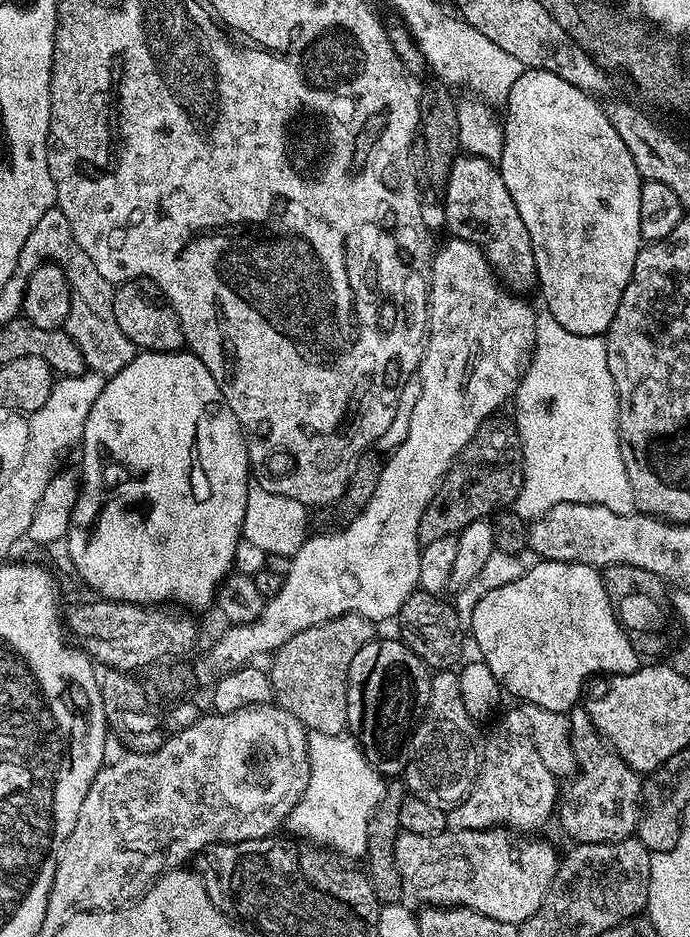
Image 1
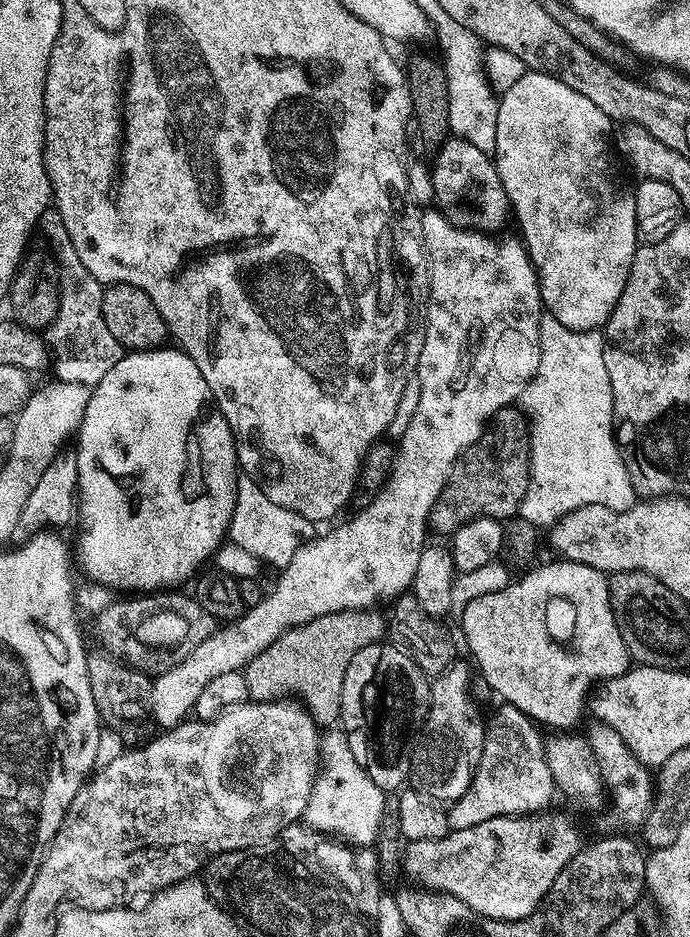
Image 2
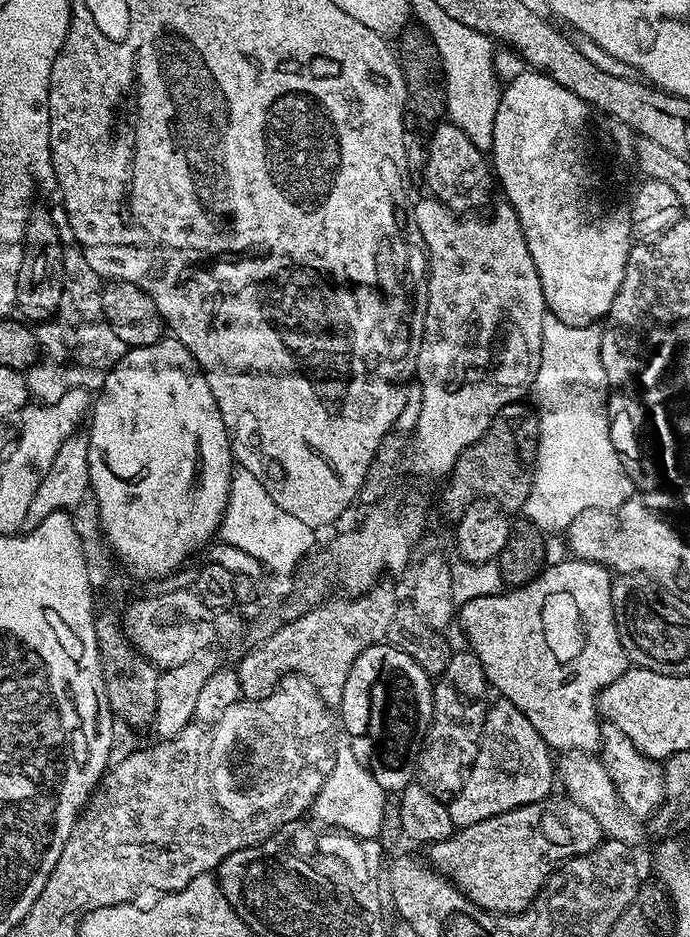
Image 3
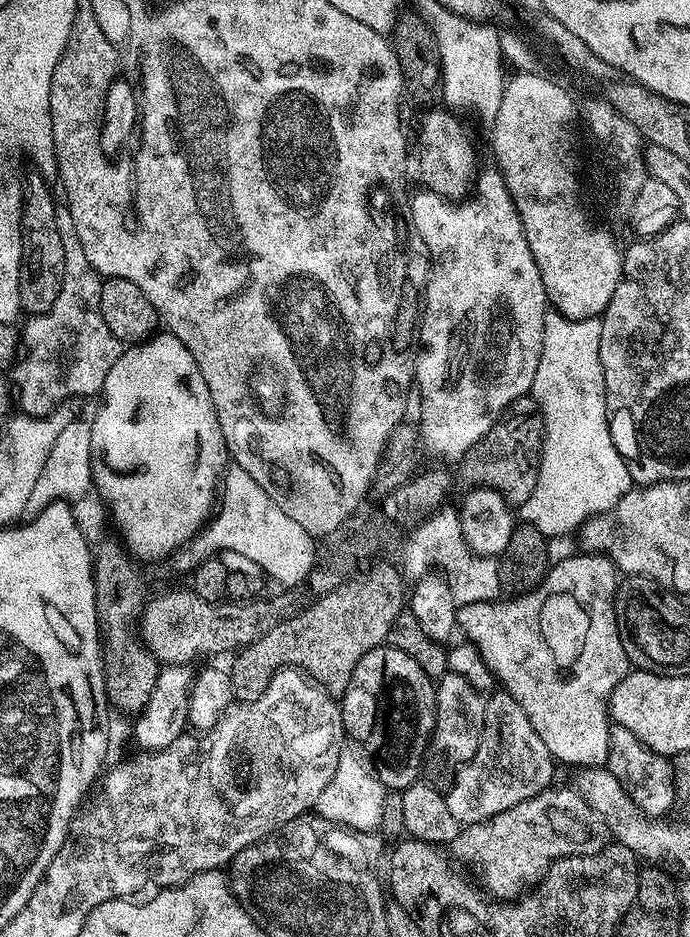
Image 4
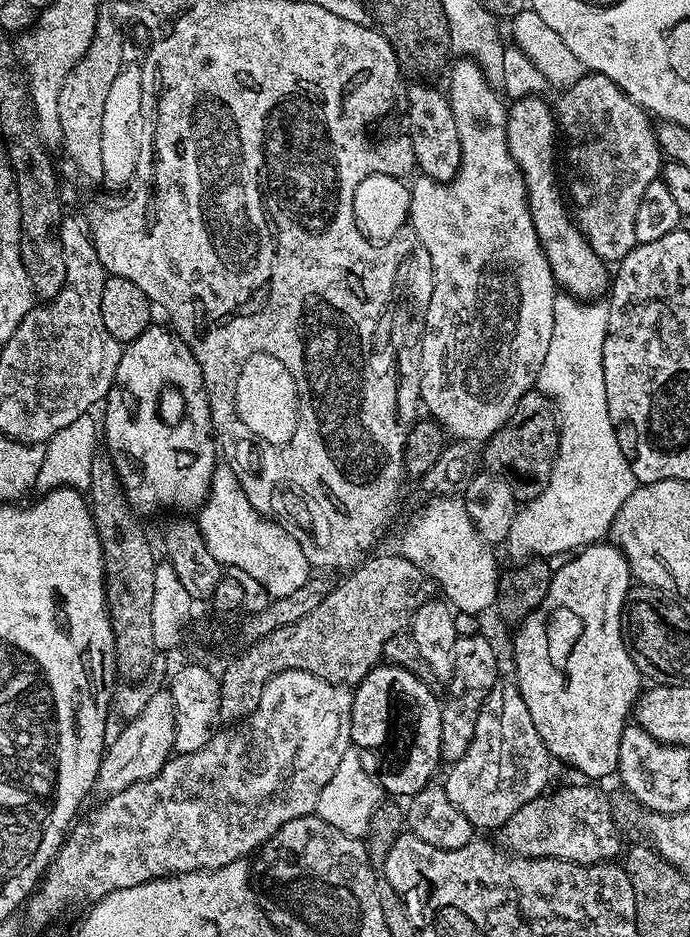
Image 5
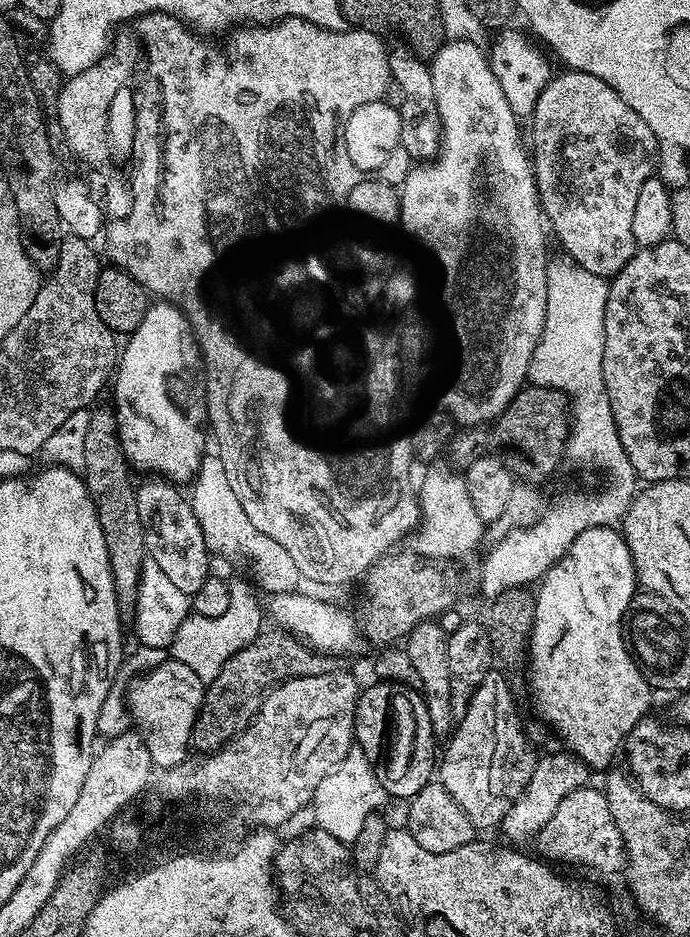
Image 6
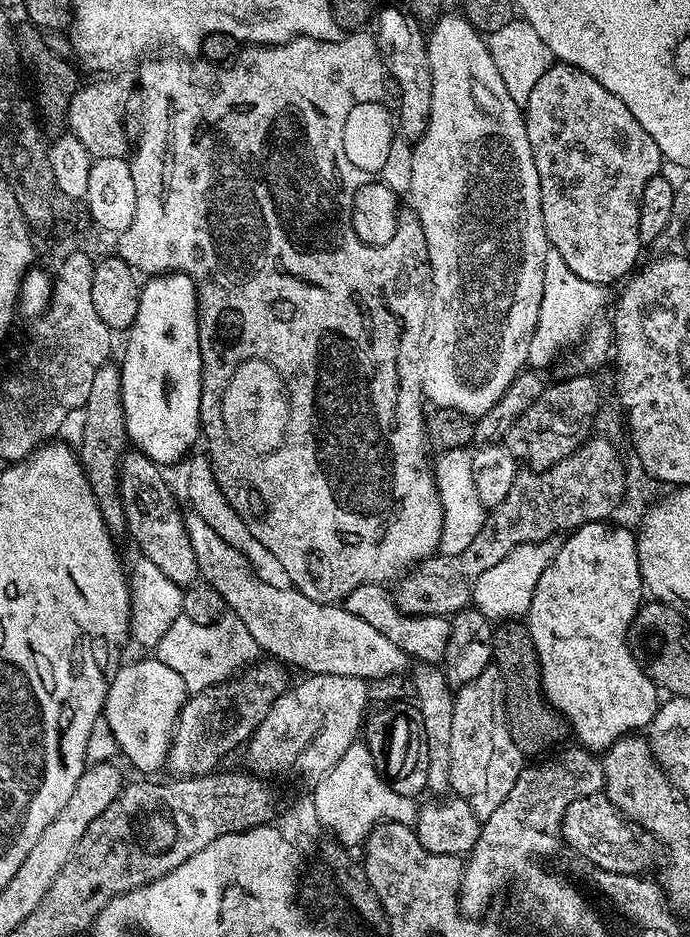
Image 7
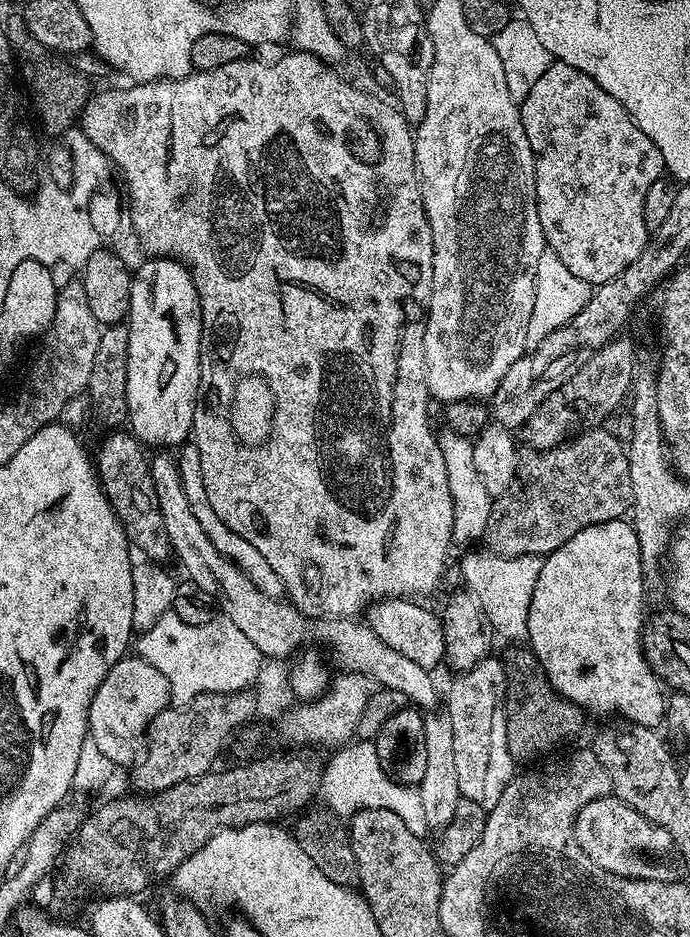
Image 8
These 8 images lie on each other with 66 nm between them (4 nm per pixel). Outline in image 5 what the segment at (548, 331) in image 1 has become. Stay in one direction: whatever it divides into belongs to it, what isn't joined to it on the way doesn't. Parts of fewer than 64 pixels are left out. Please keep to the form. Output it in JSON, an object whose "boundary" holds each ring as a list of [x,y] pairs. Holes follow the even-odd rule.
{"boundary":[[[557,294],[554,298],[554,330],[550,334],[550,347],[546,358],[542,358],[540,372],[536,376],[535,387],[543,396],[554,402],[554,411],[560,426],[560,445],[556,451],[556,461],[550,478],[534,499],[527,501],[517,511],[508,531],[506,549],[516,562],[529,558],[551,558],[559,552],[572,554],[593,543],[600,542],[609,535],[622,502],[638,487],[638,481],[630,470],[630,462],[622,454],[616,441],[616,431],[610,422],[606,406],[606,378],[602,374],[602,346],[608,329],[607,299],[597,298],[591,302],[578,300],[567,294]]]}

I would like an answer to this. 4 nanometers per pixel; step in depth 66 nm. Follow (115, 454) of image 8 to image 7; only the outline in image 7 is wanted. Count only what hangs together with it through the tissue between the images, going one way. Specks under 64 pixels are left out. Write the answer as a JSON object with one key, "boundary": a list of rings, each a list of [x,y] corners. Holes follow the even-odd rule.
{"boundary":[[[128,450],[120,458],[120,497],[122,510],[126,514],[127,535],[132,536],[134,543],[140,547],[139,555],[154,562],[158,569],[166,574],[167,578],[181,586],[189,586],[198,580],[200,571],[198,562],[194,558],[194,550],[190,546],[190,538],[186,534],[184,525],[184,512],[176,509],[176,500],[172,497],[170,489],[164,485],[164,476],[161,465],[155,464],[149,456]]]}

